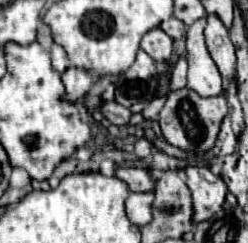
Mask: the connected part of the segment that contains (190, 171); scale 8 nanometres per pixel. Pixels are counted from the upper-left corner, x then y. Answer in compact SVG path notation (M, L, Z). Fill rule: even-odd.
M185 167L185 183L193 195L193 219L205 221L215 215L227 195L227 187L219 175L215 175L209 167Z

